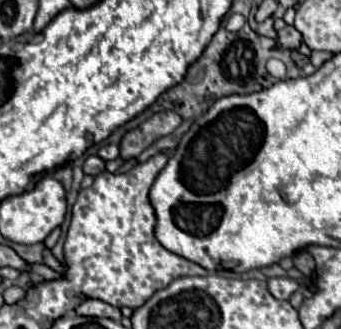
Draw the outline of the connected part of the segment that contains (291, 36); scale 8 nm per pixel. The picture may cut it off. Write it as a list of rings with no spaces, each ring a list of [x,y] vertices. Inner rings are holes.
[[[285,26],[277,32],[277,48],[281,50],[297,50],[301,44],[301,34],[293,26]]]

